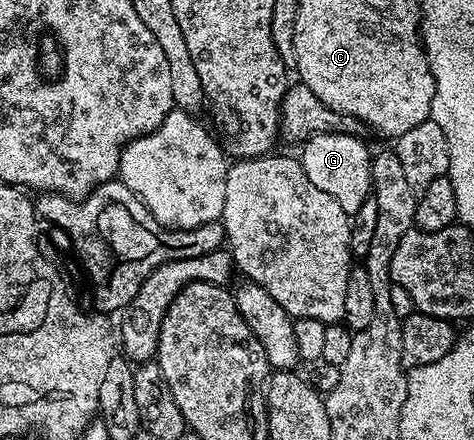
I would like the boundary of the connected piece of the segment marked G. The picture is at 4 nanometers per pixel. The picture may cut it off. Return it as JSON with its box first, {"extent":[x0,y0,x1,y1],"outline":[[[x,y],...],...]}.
{"extent":[299,133,373,215],"outline":[[[320,133],[304,142],[302,149],[305,150],[299,153],[307,179],[311,179],[319,191],[331,195],[331,199],[335,199],[335,203],[339,203],[339,207],[343,207],[343,211],[350,215],[363,207],[373,191],[373,163],[365,143],[362,138],[346,133]]]}

